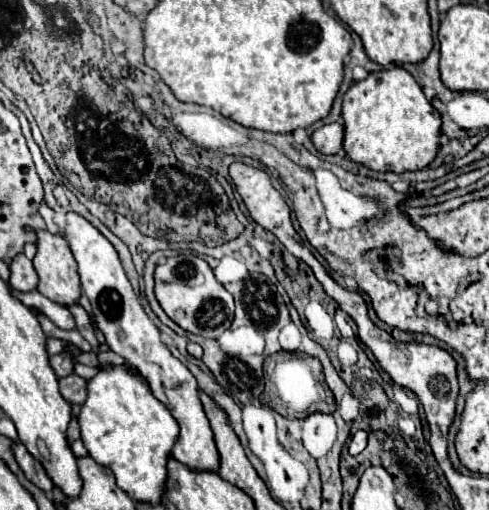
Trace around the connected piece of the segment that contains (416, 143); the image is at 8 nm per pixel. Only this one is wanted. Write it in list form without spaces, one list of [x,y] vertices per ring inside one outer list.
[[[403,67],[381,69],[369,73],[363,81],[355,81],[343,97],[341,117],[347,157],[373,171],[417,171],[427,167],[439,151],[441,117]]]

